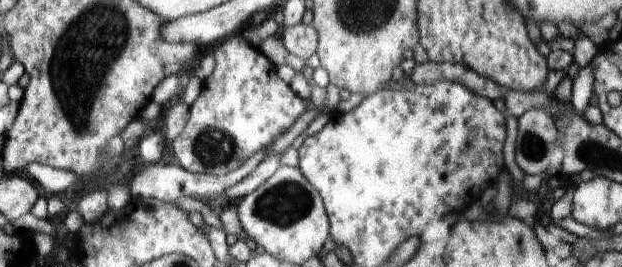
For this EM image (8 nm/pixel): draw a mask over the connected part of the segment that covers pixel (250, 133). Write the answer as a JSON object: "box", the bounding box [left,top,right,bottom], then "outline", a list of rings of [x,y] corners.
{"box":[170,33,307,176],"outline":[[[241,33],[232,35],[213,49],[216,64],[212,74],[205,80],[201,93],[190,105],[189,117],[181,135],[170,145],[179,165],[187,171],[200,174],[224,176],[235,171],[246,159],[259,150],[267,148],[307,111],[307,101],[303,103],[291,89],[277,77],[277,67],[257,47],[251,45]]]}

